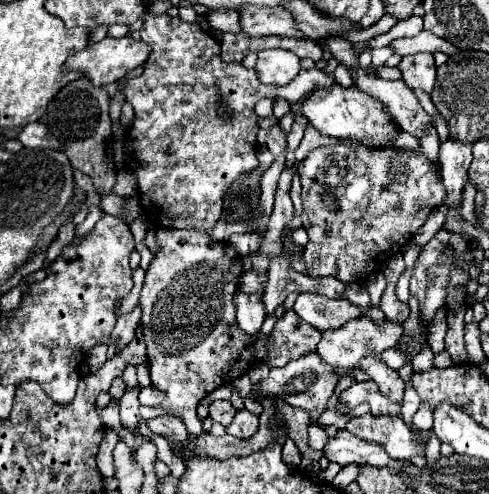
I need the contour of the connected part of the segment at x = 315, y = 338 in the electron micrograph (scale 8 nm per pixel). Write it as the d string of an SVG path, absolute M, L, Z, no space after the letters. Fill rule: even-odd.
M287 310L283 318L275 324L269 336L269 356L267 364L271 368L285 366L291 360L299 360L317 350L317 342L321 340L321 332L311 328L311 324L299 320L293 310Z

